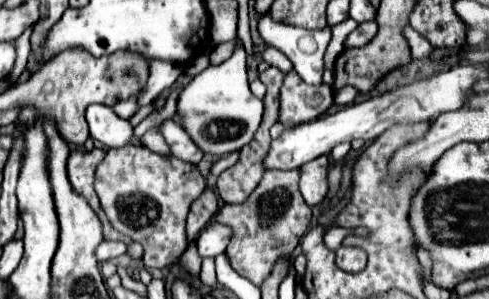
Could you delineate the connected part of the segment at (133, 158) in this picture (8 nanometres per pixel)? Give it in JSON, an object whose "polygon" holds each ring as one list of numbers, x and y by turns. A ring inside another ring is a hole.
{"polygon":[[143,146,111,148,95,170,95,190,111,224,145,248,147,268,165,268,185,252,185,220,191,202,205,190,205,178,195,164,159,156]]}

